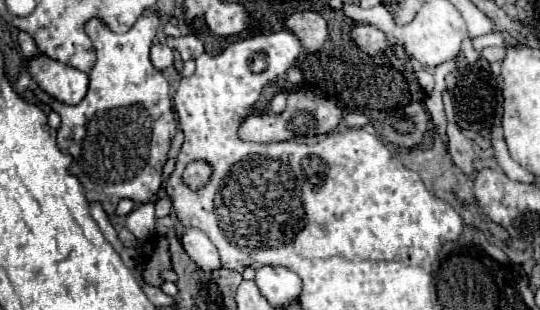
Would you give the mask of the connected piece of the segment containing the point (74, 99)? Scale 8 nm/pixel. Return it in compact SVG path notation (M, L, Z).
M46 55L34 57L28 67L40 89L62 103L78 105L88 91L90 77L84 71L54 61Z

